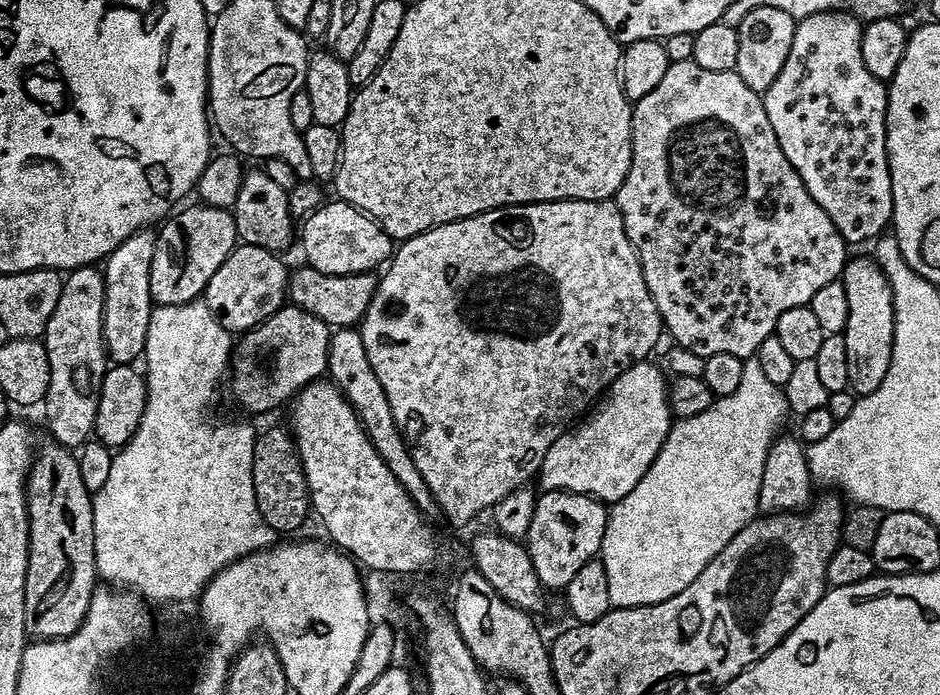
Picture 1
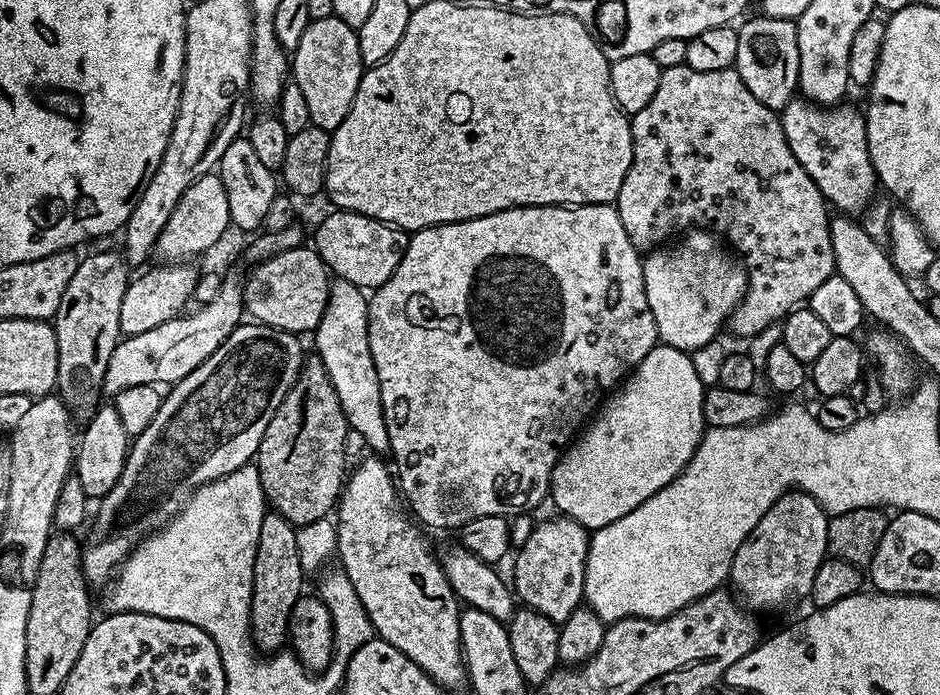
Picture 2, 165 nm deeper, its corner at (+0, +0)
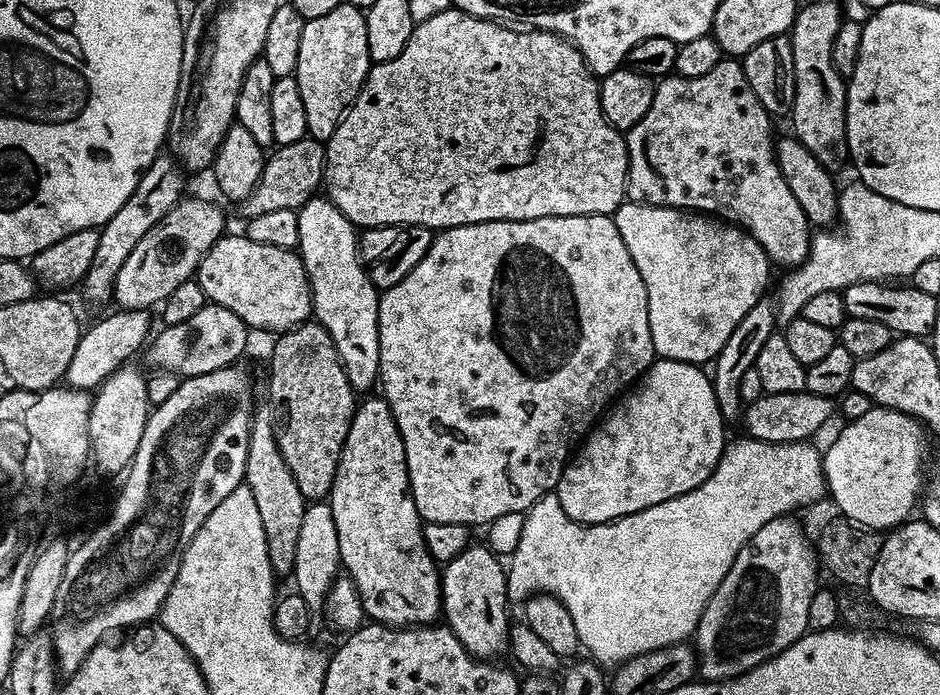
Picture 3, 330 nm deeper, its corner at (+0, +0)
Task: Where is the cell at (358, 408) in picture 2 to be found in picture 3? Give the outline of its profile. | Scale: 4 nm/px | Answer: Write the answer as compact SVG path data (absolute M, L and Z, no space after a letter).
M317 194L311 200L307 200L296 212L296 217L298 218L298 251L310 282L312 316L315 323L321 324L326 334L330 334L332 345L342 362L353 393L371 393L368 391L372 387L374 389L377 387L380 378L380 343L378 342L380 292L360 264L358 229L324 194Z

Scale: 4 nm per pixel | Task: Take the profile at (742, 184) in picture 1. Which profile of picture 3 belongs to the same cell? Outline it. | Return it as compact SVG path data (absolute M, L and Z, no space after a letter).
M722 58L718 62L718 66L714 66L714 70L709 70L707 74L702 74L702 78L686 78L675 74L663 77L657 83L654 102L650 102L650 110L646 110L646 114L642 114L639 122L632 128L627 129L626 132L628 141L627 199L633 204L653 204L663 208L682 208L701 214L711 214L713 217L749 232L760 243L762 250L768 255L768 259L773 265L799 266L808 256L814 232L808 223L808 216L802 214L802 206L798 206L798 201L794 198L790 186L786 186L786 178L782 178L782 170L776 161L772 123L774 123L773 117L764 109L762 102L758 102L754 90L750 90L750 82L746 82L744 66L739 59Z

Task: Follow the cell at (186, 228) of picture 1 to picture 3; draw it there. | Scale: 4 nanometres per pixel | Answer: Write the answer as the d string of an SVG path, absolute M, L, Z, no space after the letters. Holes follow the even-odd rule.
M125 308L115 310L109 316L101 318L80 333L80 341L74 350L74 358L70 358L70 366L66 370L64 380L67 387L95 390L104 383L104 379L114 374L119 368L125 367L136 351L145 347L149 339L148 316L143 308ZM145 339L145 340L144 340Z

